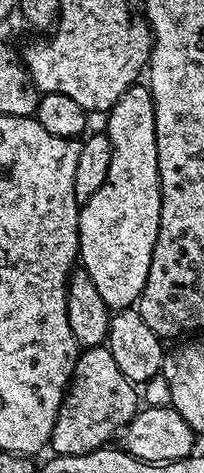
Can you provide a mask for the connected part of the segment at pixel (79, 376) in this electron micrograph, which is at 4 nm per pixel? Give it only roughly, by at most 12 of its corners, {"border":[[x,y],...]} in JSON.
{"border":[[82,348],[55,419],[58,457],[106,448],[138,386]]}

